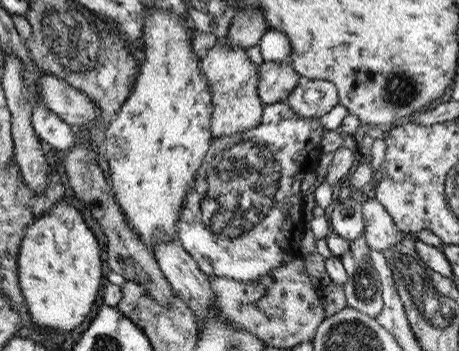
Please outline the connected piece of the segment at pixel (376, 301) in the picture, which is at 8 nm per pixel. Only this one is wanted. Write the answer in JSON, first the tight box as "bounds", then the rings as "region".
{"bounds":[339,232,382,318],"region":[[[363,232],[355,240],[348,241],[348,243],[349,250],[339,257],[347,275],[346,281],[342,284],[346,306],[375,318],[382,309],[382,290],[380,289],[380,278],[368,261],[370,246],[367,244]]]}

